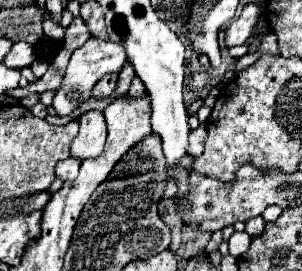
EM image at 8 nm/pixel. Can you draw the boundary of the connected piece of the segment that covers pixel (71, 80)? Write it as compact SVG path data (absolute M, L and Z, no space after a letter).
M89 38L87 44L83 44L81 48L77 48L71 54L67 72L61 80L61 86L55 90L55 98L53 98L53 108L57 112L57 116L65 118L71 116L75 112L77 106L81 106L83 102L87 102L91 98L91 90L97 84L99 78L103 78L105 74L119 74L123 64L125 64L125 52L123 48L119 48L119 44L109 42L109 40L99 40L99 38Z

